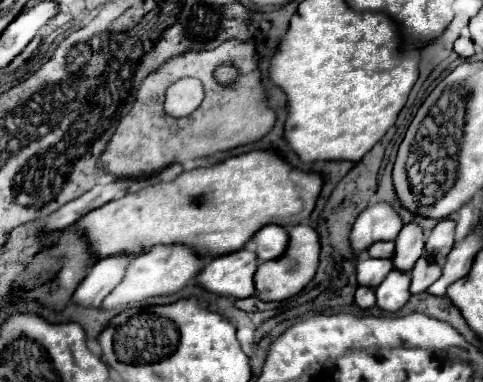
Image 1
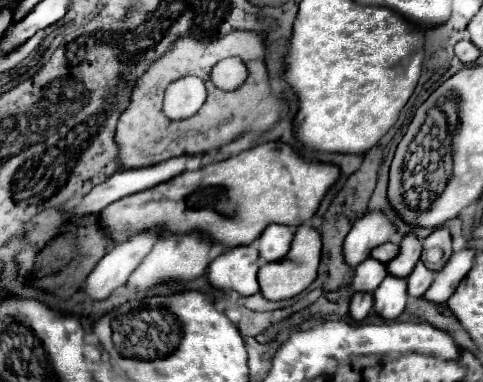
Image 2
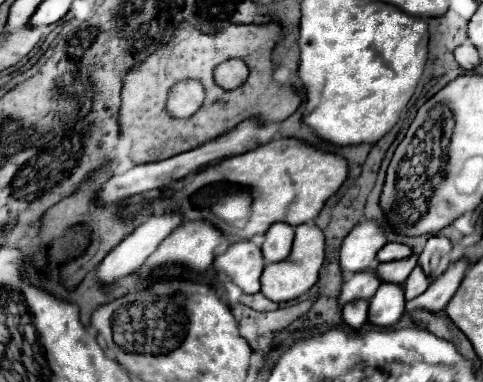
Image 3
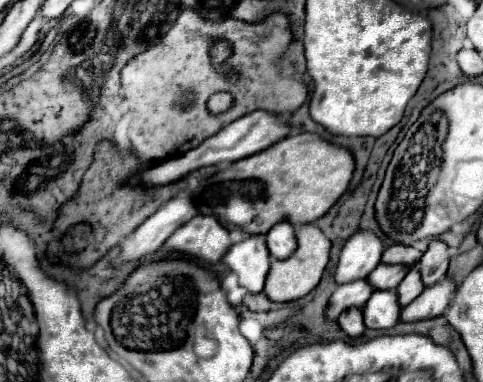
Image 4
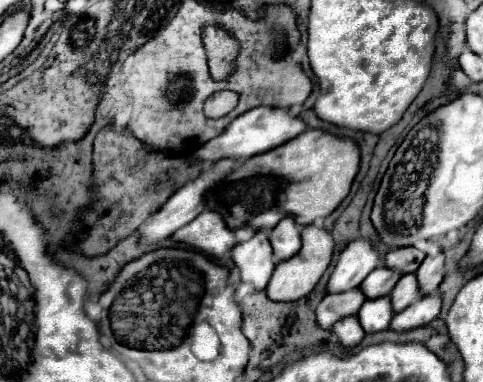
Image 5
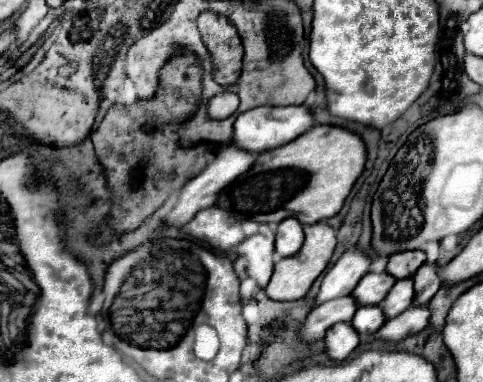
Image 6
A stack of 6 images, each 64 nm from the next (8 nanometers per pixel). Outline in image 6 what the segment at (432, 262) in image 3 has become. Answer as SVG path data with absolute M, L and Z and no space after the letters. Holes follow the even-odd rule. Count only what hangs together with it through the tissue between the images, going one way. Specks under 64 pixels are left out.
M436 262L422 264L414 274L414 290L416 290L414 304L428 304L440 286L442 278L438 274L438 264Z

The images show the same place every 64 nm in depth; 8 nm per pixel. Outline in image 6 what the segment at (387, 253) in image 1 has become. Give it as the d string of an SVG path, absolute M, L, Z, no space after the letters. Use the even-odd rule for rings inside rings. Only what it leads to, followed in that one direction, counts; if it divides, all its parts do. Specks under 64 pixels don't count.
M406 250L406 252L396 252L388 258L386 272L392 274L394 278L406 278L414 276L416 270L424 264L426 254L422 250Z

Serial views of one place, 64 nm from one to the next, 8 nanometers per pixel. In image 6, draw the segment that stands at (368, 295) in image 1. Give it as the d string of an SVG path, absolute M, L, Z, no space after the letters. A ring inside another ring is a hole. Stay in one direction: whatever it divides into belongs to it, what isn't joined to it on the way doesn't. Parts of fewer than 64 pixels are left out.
M338 322L326 332L326 350L330 358L344 360L348 354L360 344L360 334L356 328L352 328L350 322Z

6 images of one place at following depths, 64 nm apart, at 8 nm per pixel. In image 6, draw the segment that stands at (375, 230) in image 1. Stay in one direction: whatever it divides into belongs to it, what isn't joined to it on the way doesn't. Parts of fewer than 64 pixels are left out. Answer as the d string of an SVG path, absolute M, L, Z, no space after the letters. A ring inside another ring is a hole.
M358 246L346 250L338 258L338 262L332 266L332 270L324 276L318 298L316 298L316 306L332 298L352 294L360 278L370 272L370 264L372 264L370 254L360 250Z

